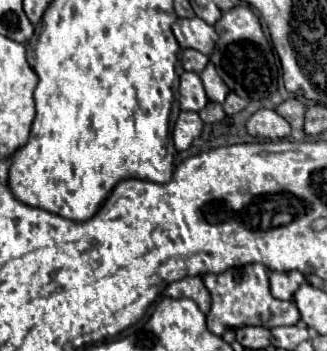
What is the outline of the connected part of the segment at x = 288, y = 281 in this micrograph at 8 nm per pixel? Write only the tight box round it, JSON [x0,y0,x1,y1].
[270,270,304,300]

